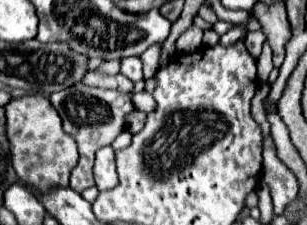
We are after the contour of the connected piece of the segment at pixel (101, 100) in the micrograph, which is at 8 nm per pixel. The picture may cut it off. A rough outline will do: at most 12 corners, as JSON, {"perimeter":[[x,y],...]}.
{"perimeter":[[79,82],[51,94],[79,146],[69,186],[95,186],[95,152],[125,130],[131,94]]}

